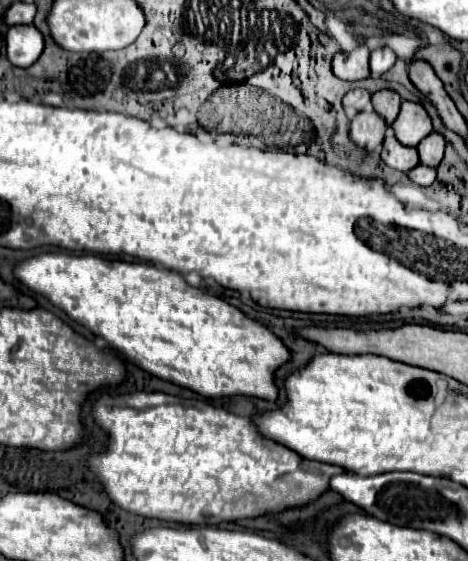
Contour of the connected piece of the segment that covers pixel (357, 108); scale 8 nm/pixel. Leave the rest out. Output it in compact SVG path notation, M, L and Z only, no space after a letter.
M364 89L348 91L342 99L342 105L344 105L344 111L346 111L348 119L352 119L356 113L360 113L364 109L366 101L368 101L368 91L364 91Z

